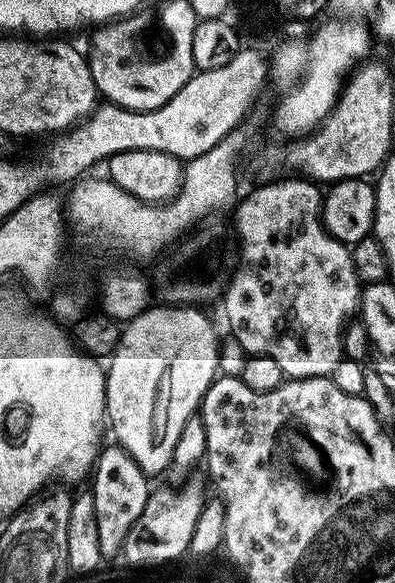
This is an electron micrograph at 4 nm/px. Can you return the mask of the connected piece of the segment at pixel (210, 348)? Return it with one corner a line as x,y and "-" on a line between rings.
162,304
158,308
145,308
139,315
131,319
123,327
119,345
112,354
106,366
106,418
116,429
115,441
122,446
129,455
139,464
148,476
154,474
163,475
167,471
168,465
174,456
174,444
178,444
178,436
182,436
182,428
186,428
186,420
190,420
199,411
206,392
218,377
216,369
220,366
220,342
216,339
216,330
212,327
212,322
204,314
199,314
196,308
189,308
184,304

